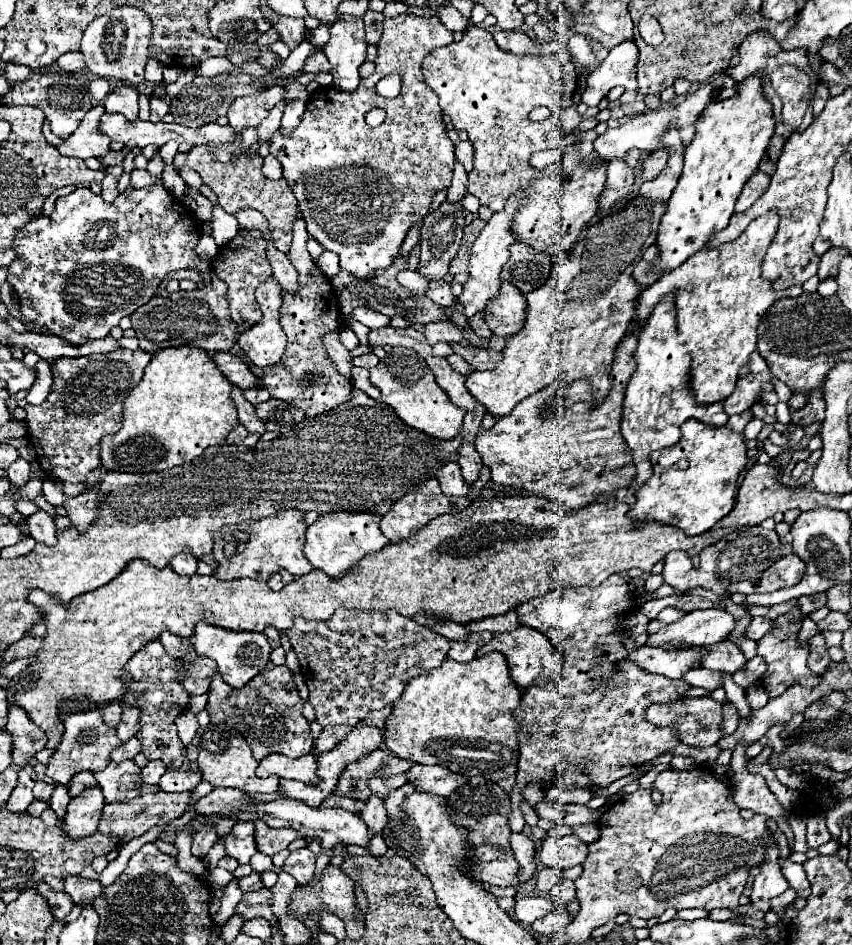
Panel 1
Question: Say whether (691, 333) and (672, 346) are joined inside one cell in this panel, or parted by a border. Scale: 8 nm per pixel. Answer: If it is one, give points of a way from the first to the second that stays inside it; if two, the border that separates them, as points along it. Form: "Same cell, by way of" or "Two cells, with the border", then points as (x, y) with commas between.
Two cells, with the border (674, 298), (677, 309), (676, 321), (679, 336), (691, 355), (691, 381)

